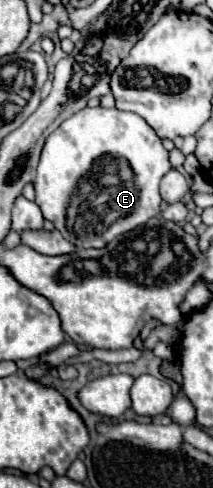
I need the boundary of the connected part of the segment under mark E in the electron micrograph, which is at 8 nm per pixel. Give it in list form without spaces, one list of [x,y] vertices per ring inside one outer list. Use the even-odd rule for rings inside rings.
[[[86,106],[82,112],[76,112],[62,122],[46,138],[34,180],[36,204],[40,206],[44,218],[50,220],[76,248],[104,248],[116,236],[132,232],[160,214],[162,198],[158,184],[170,168],[172,166],[162,140],[138,114],[122,112],[118,108],[106,110],[102,106]]]

